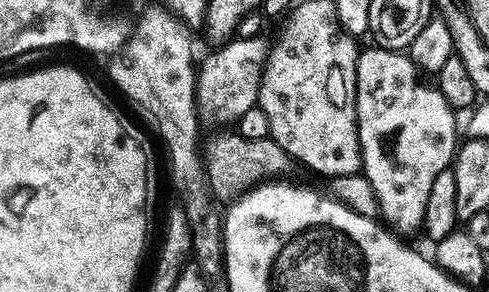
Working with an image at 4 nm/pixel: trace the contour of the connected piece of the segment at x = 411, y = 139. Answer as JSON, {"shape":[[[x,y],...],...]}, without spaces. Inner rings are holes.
{"shape":[[[369,46],[369,49],[362,51],[357,58],[357,133],[359,134],[359,142],[361,143],[361,162],[363,165],[363,175],[369,180],[375,196],[378,199],[380,207],[380,215],[384,217],[390,225],[397,225],[405,231],[413,232],[422,227],[425,222],[425,211],[427,210],[427,198],[431,194],[431,186],[435,183],[435,178],[439,178],[441,171],[452,165],[459,147],[459,139],[457,140],[457,120],[455,117],[455,109],[447,102],[447,98],[443,98],[443,94],[432,83],[420,84],[423,79],[422,73],[419,71],[413,59],[404,51],[392,52],[386,48],[378,48]]]}

